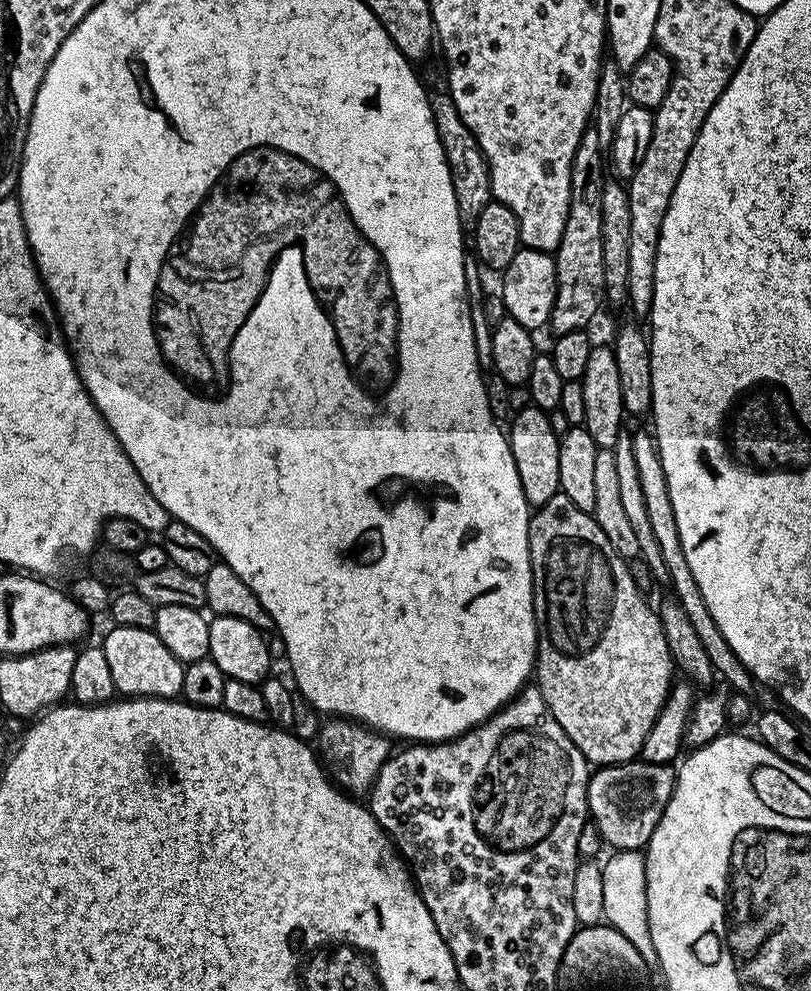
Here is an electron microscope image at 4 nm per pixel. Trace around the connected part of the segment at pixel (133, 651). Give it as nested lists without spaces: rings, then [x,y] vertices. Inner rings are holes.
[[[134,626],[109,627],[102,647],[110,662],[110,674],[114,677],[117,693],[124,698],[149,696],[159,700],[175,700],[182,690],[184,664],[162,643],[154,630],[138,630]]]

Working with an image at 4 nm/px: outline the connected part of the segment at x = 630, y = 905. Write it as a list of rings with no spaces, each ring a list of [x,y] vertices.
[[[644,852],[611,853],[608,861],[603,861],[602,867],[602,902],[604,903],[604,920],[613,928],[619,930],[630,942],[634,942],[634,950],[642,954],[645,969],[655,969],[658,965],[658,954],[654,950],[654,942],[648,929],[648,903],[646,902],[646,862]]]

